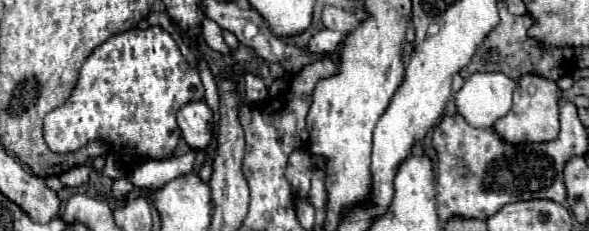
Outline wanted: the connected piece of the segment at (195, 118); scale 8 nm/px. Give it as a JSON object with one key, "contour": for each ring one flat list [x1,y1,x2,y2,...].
{"contour":[[204,100,188,102,178,112,178,126,182,130,182,138,188,142,192,150,206,150,212,140,212,118,214,112]]}

